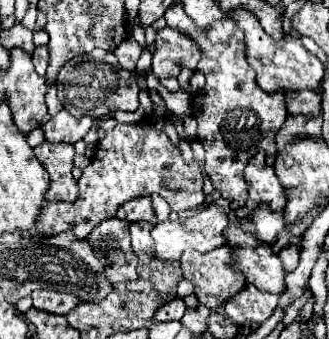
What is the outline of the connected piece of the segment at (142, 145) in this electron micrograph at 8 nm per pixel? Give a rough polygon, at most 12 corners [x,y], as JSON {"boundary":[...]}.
{"boundary":[[143,119],[97,141],[75,203],[37,229],[85,239],[131,199],[205,201],[199,165]]}

